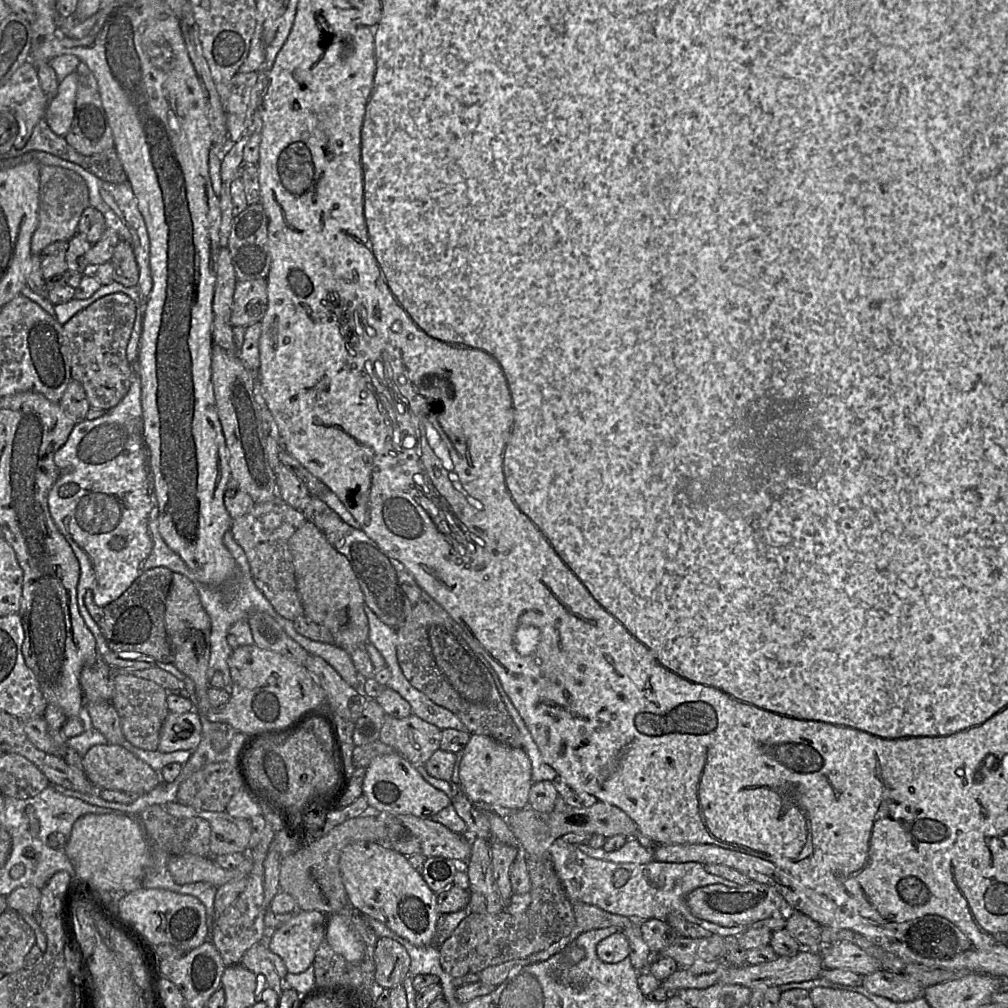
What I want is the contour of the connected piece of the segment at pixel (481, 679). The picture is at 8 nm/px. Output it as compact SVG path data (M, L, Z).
M423 593L405 622L397 629L396 656L409 683L435 704L454 713L470 734L480 734L514 748L522 748L521 735L506 710L484 657L451 630L451 617Z

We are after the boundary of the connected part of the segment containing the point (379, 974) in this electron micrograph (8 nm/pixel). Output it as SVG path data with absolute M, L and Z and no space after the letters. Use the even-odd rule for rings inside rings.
M378 938L374 949L374 983L391 989L409 976L410 956L403 945L387 938Z

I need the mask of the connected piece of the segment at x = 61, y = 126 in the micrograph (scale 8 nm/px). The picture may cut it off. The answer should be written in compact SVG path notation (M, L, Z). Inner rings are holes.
M69 74L60 81L57 94L49 100L44 121L58 136L65 137L70 130L75 108L77 75Z

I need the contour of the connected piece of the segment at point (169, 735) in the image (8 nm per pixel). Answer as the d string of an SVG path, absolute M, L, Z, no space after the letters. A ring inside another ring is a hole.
M195 709L182 714L169 712L160 729L157 751L194 751L201 739L202 724Z

